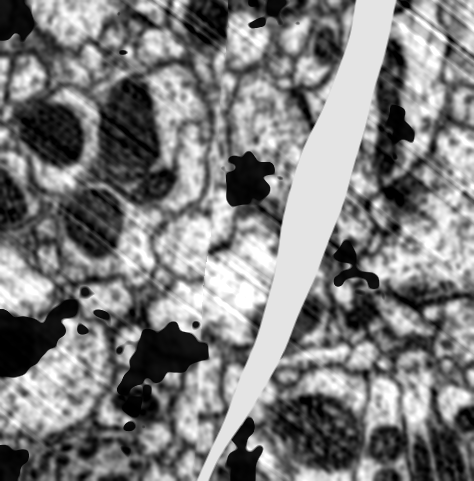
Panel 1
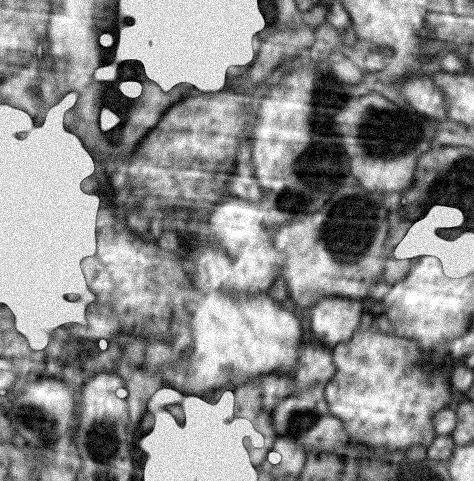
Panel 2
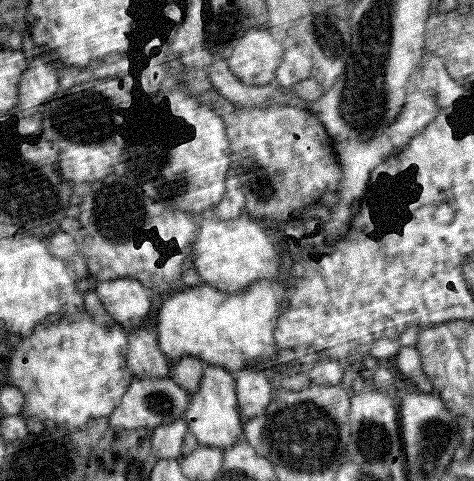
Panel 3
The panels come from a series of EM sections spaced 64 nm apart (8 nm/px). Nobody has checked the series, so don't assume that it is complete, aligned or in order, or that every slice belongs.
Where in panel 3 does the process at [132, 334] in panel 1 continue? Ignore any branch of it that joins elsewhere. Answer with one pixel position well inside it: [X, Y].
[145, 360]

